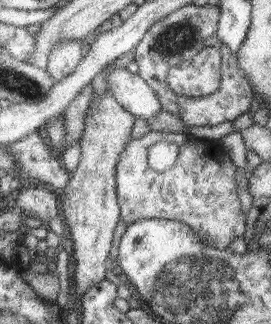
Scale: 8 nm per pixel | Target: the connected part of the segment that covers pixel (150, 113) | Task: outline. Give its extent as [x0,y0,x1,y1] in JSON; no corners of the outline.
[108,67,162,120]

